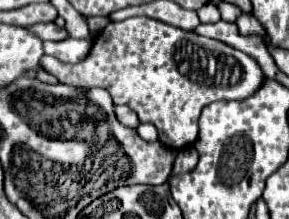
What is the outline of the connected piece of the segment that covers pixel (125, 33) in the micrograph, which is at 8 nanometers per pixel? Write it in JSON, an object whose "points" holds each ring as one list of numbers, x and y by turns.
{"points":[[137,16,127,18,123,22,113,22,113,26,107,26,95,40,85,60,77,64,63,64,57,58,43,56,39,60,39,68,45,72,57,76,61,84,73,86,73,88,105,88,115,104,127,104,133,108,141,122,155,124,159,132,159,140,165,146,171,146,173,150,181,150,185,146,191,146,197,140,197,120,201,110,217,100,243,100,251,96,263,82,263,72,255,60,251,60,247,54,205,36,195,34,193,30,181,30,175,26,169,26,165,22]]}

